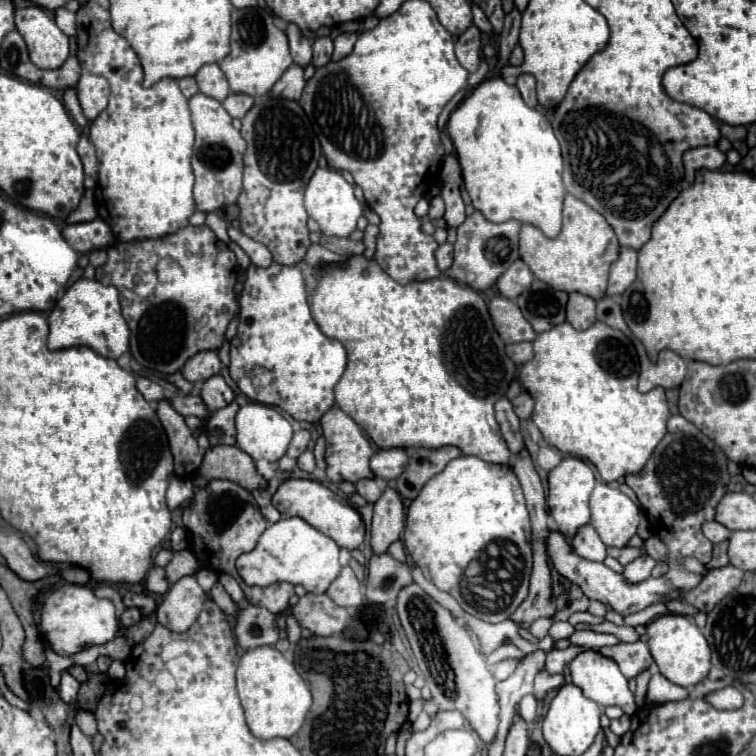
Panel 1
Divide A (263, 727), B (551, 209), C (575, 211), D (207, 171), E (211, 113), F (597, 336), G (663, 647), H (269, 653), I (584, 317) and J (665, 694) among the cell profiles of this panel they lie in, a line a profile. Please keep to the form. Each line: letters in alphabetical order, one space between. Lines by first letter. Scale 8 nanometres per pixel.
A H
B
C
D E
F
G
I
J

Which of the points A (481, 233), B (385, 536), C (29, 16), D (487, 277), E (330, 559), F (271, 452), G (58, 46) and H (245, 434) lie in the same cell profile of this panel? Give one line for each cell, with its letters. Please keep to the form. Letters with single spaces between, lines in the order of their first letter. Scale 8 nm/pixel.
A D
B
C G
E
F H

